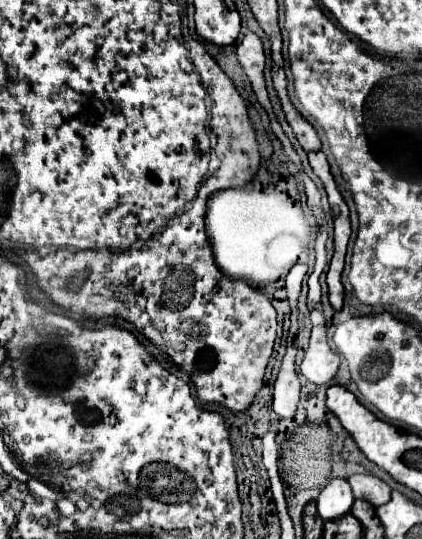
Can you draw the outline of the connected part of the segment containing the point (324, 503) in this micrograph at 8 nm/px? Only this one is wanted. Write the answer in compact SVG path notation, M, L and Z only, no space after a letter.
M343 478L331 480L317 498L317 512L323 520L337 520L349 514L355 498L351 494L349 482Z

